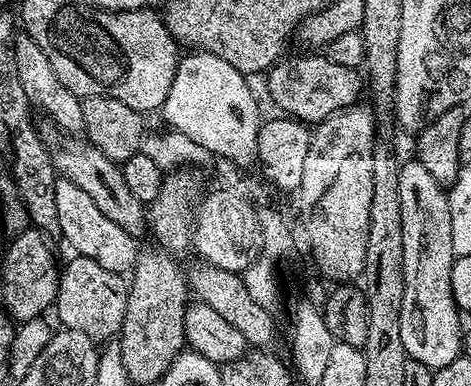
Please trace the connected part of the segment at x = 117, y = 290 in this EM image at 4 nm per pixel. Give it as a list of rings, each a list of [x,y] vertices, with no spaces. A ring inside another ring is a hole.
[[[74,254],[69,264],[61,267],[55,312],[66,331],[78,331],[94,341],[113,341],[120,336],[123,317],[127,313],[129,283],[125,275],[103,269],[99,261]]]

